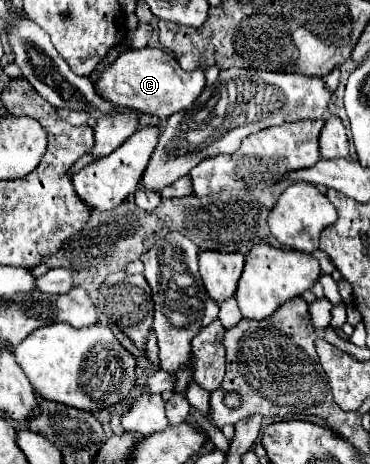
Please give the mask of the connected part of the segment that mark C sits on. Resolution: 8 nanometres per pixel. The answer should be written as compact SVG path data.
M145 47L123 51L109 67L101 71L93 85L101 99L111 101L117 107L135 109L159 119L167 119L169 115L187 109L195 97L201 95L201 89L205 87L205 71L195 69L193 73L185 73L179 69L177 59L173 59L161 47Z

